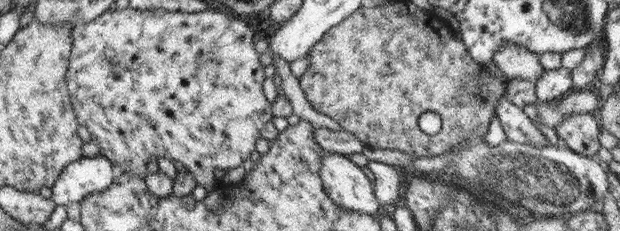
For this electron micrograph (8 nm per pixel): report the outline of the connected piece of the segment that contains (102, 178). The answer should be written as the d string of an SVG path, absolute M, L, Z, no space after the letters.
M100 155L81 156L60 171L51 187L51 199L56 205L79 202L87 194L106 190L115 174L108 159Z

